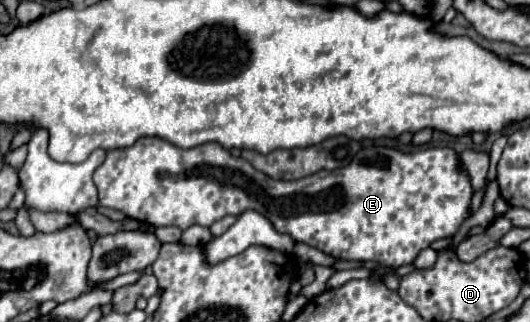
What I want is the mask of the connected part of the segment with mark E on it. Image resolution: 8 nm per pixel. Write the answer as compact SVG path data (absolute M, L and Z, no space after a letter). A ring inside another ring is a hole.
M139 138L133 146L127 146L127 148L119 148L119 150L109 150L107 152L107 158L105 162L95 170L93 174L93 182L99 190L99 204L101 206L107 206L107 208L115 208L115 210L121 210L125 216L129 218L135 218L139 222L147 222L151 226L177 226L181 230L193 226L193 224L199 224L199 226L211 226L213 222L233 214L241 214L249 208L255 208L257 212L265 214L273 226L277 228L277 232L283 232L283 234L289 234L293 240L297 242L303 242L303 244L309 244L313 248L319 248L321 252L337 258L337 260L347 260L347 262L377 262L381 266L387 266L387 268L399 268L399 266L405 266L405 264L413 264L417 254L425 248L429 248L435 240L441 240L441 238L451 238L459 226L469 218L469 208L471 208L471 196L473 196L473 188L471 188L471 182L469 182L469 176L465 174L465 170L461 170L461 160L459 160L459 154L453 150L453 148L447 148L447 146L435 146L435 148L425 148L425 150L419 150L419 152L401 152L401 150L395 150L395 148L387 148L387 146L363 146L355 156L353 156L353 162L349 162L347 166L339 168L337 170L319 170L311 176L305 176L301 180L293 180L293 182L285 182L285 180L273 180L269 176L265 176L263 172L255 170L247 160L243 158L233 158L229 154L229 150L221 148L219 144L203 144L203 146L197 146L197 148L189 148L189 150L183 150L167 140L161 140L161 138Z

